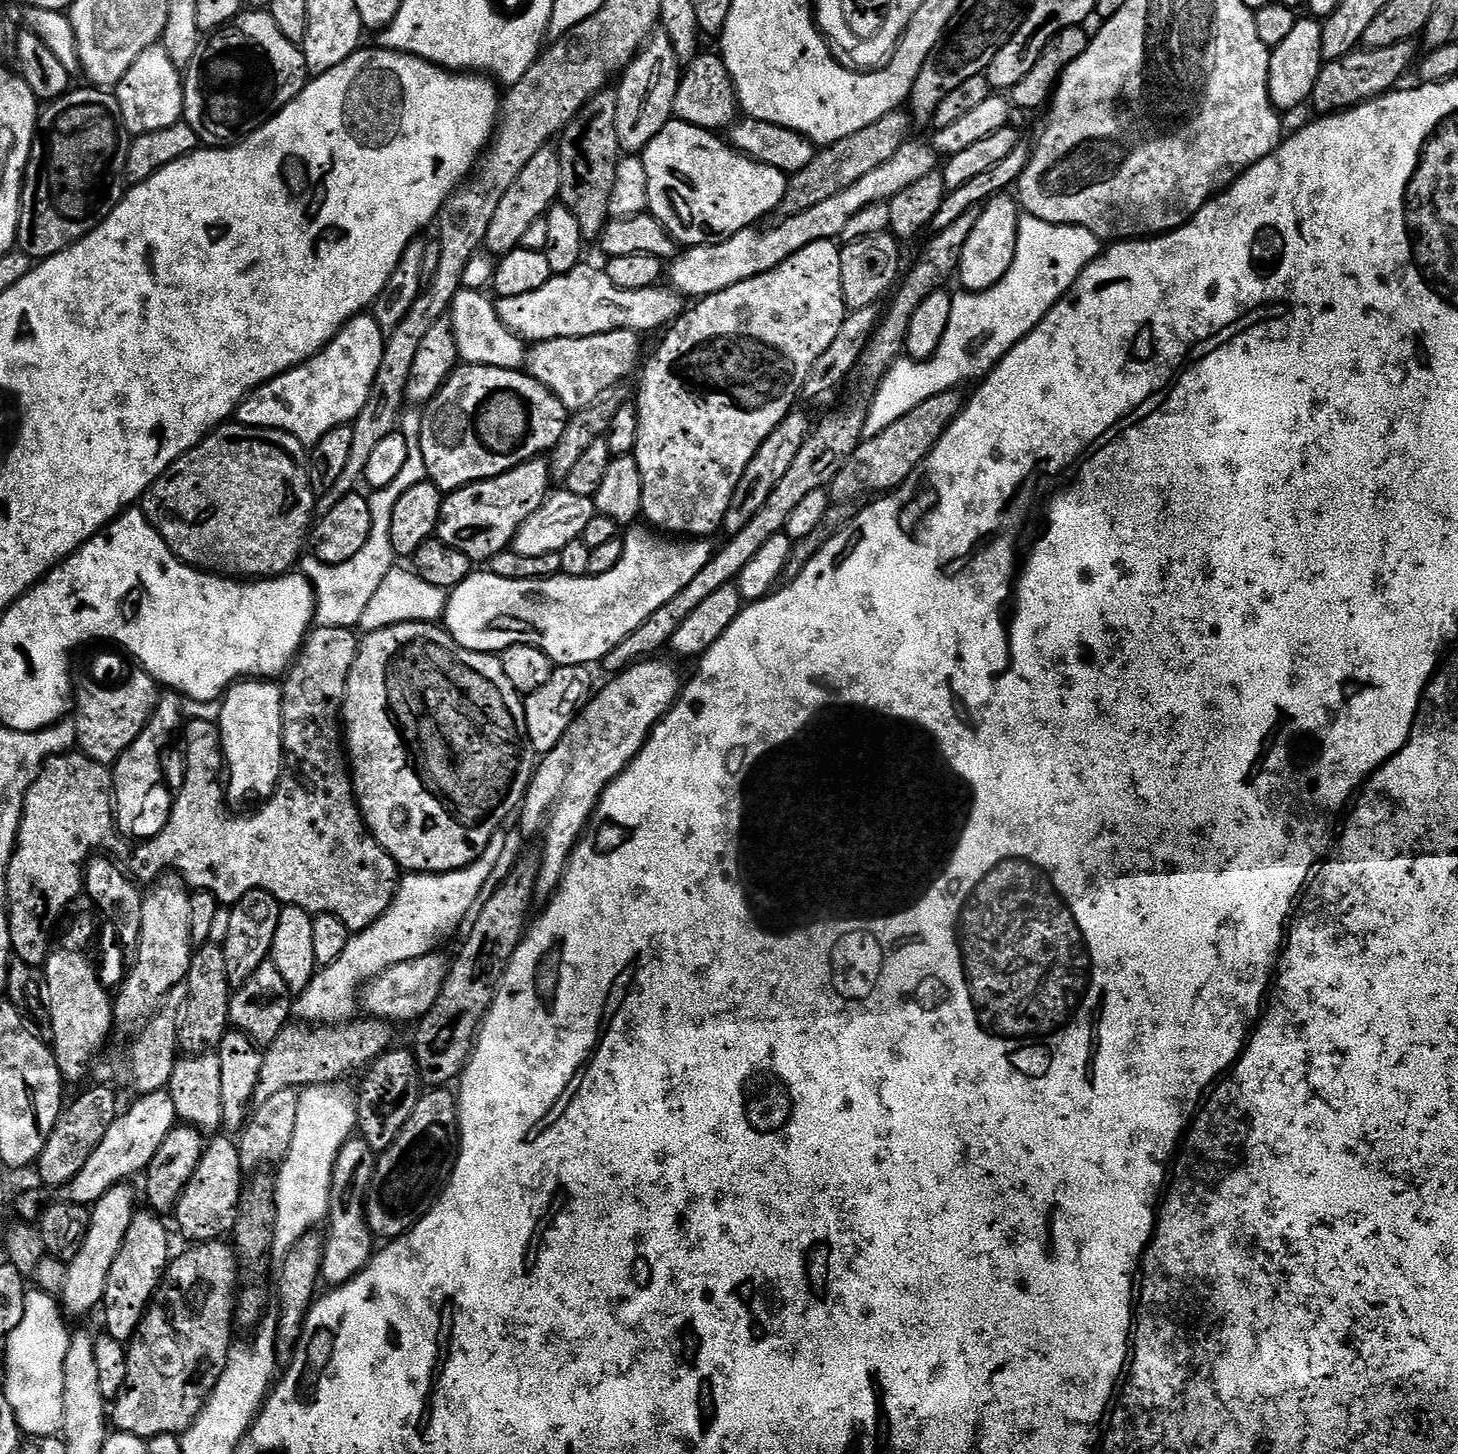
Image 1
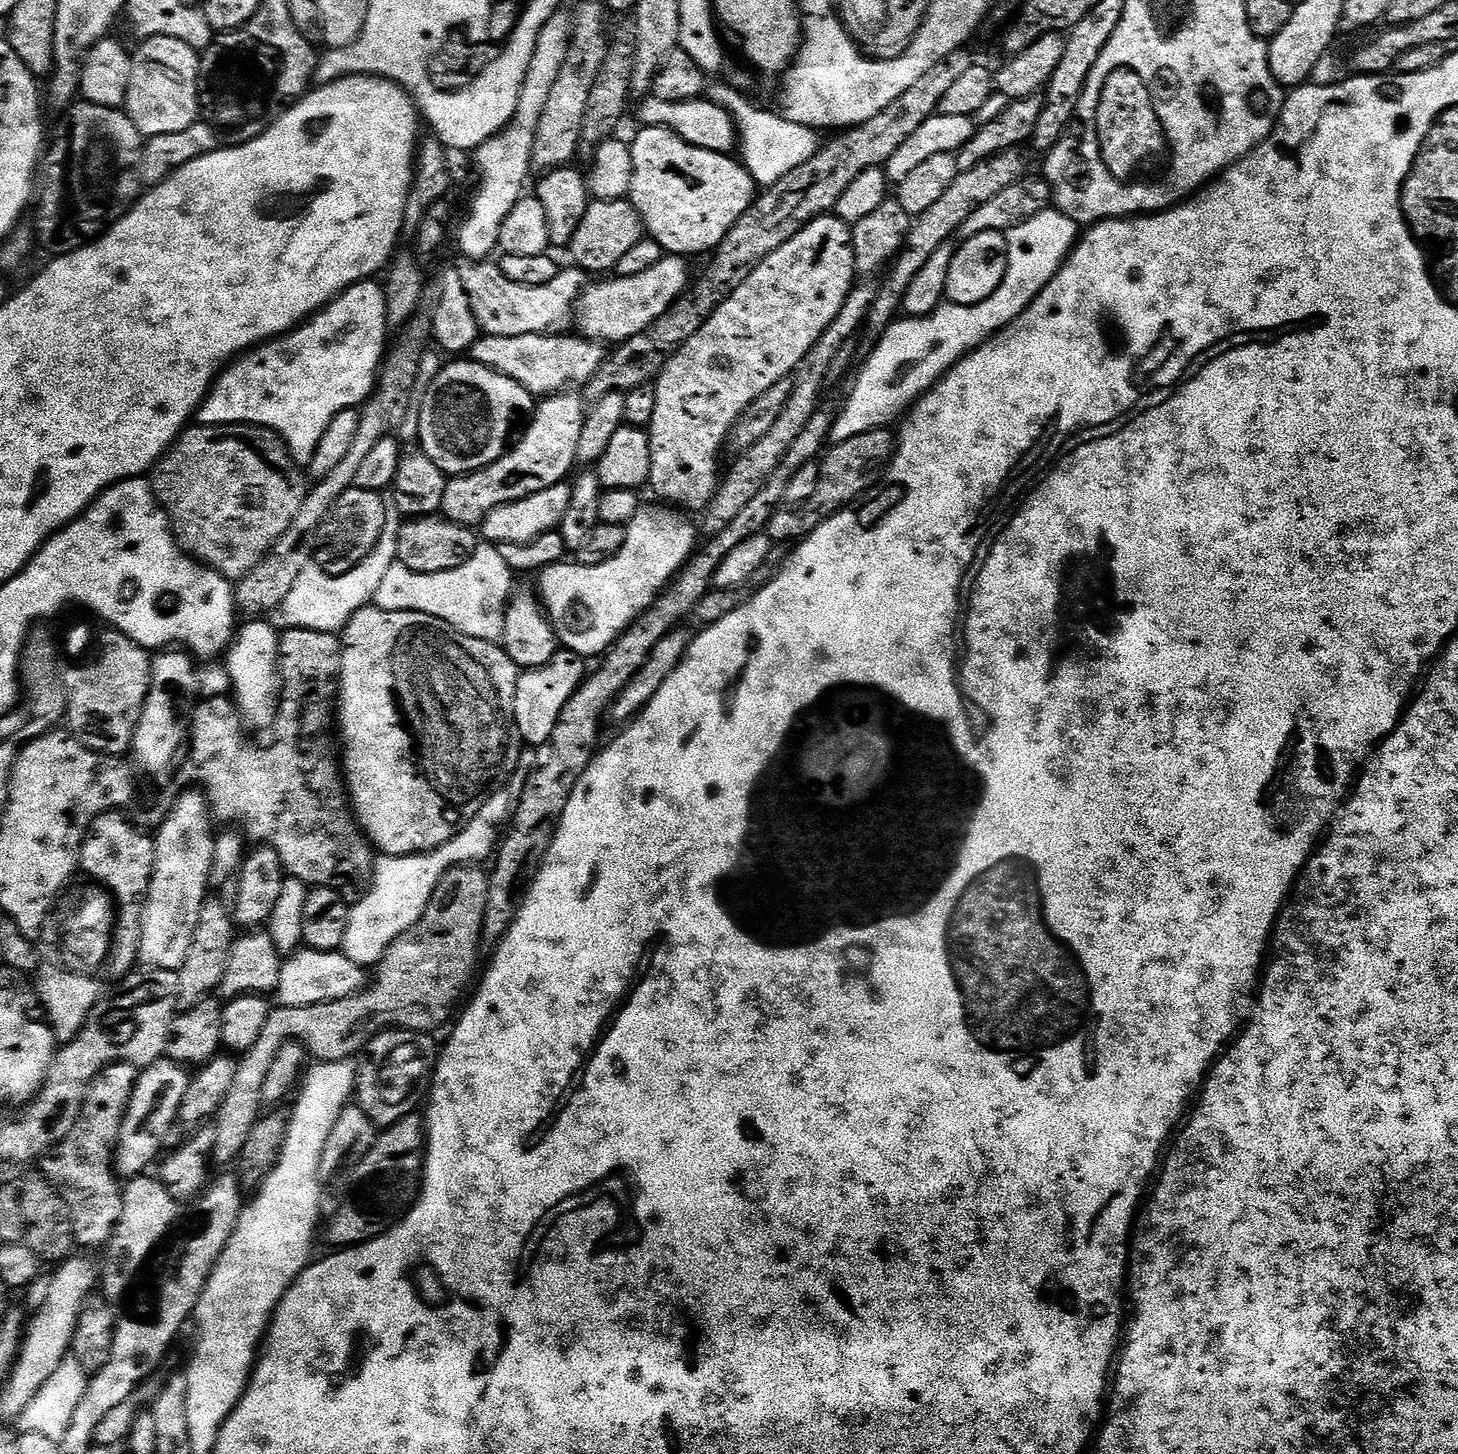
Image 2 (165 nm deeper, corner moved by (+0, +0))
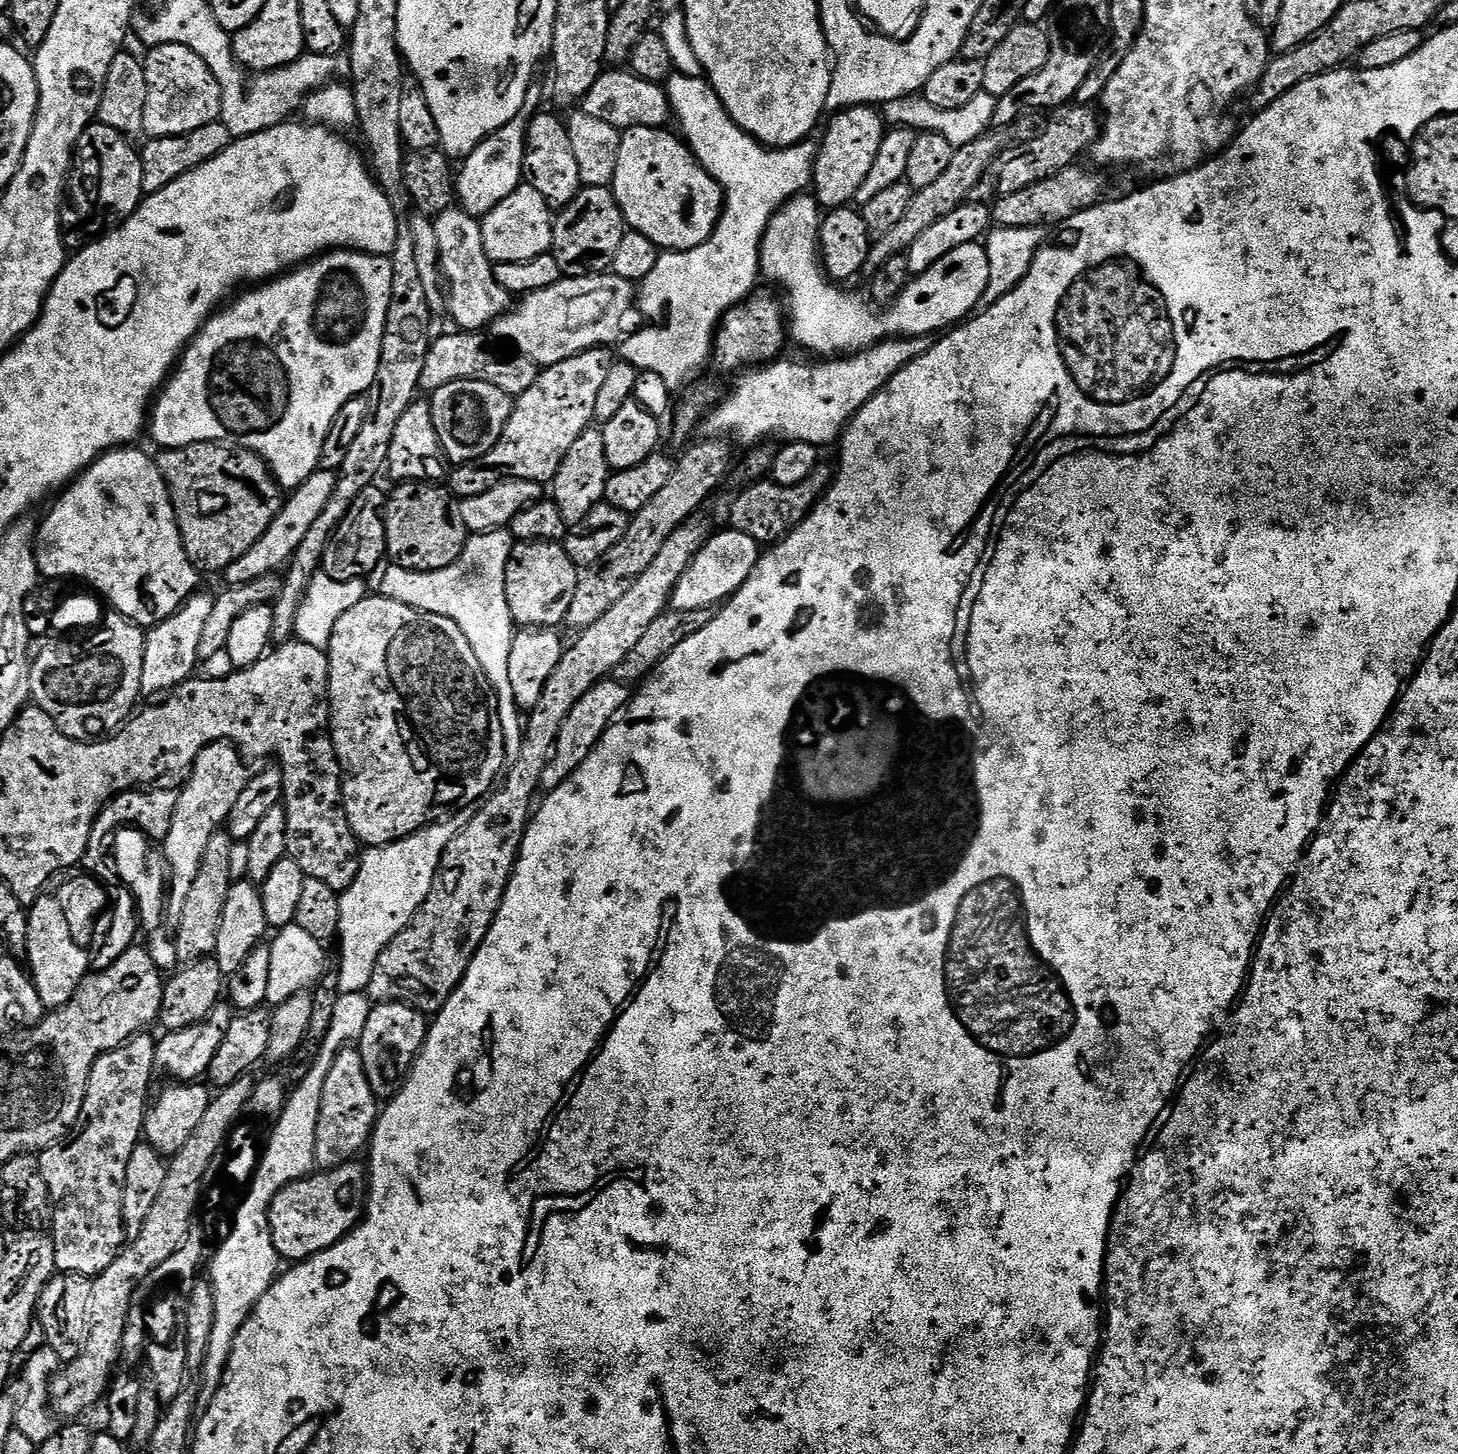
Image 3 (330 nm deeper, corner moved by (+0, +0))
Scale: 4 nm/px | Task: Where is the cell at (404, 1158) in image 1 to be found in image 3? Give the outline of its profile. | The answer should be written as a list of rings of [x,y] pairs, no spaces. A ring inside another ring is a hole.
[[[360,1162],[320,1170],[288,1184],[272,1199],[268,1211],[270,1234],[276,1253],[285,1261],[303,1262],[333,1248],[360,1223],[366,1212],[369,1193],[370,1172]]]

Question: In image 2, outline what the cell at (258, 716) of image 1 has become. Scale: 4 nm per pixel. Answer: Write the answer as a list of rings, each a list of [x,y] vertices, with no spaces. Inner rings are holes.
[[[264,618],[249,619],[244,633],[242,633],[242,628],[226,652],[228,673],[232,679],[231,695],[234,697],[234,703],[243,723],[249,729],[264,728],[264,730],[268,730],[276,720],[278,689],[280,687],[280,673],[278,671],[280,636],[267,624],[268,622]]]

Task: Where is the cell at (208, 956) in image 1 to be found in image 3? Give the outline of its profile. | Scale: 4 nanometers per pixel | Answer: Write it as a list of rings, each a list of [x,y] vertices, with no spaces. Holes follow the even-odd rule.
[[[221,830],[210,838],[206,846],[206,854],[202,858],[202,866],[198,868],[198,878],[194,878],[194,887],[186,898],[186,907],[178,917],[180,924],[176,928],[174,943],[176,959],[181,965],[187,966],[199,960],[211,957],[218,946],[218,926],[222,926],[222,910],[226,910],[228,895],[233,886],[230,874],[230,850],[233,841],[227,831]]]

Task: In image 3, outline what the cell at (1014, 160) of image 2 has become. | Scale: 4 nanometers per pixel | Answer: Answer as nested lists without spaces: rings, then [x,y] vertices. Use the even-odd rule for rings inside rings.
[[[1075,102],[1065,104],[1063,108],[1055,109],[1050,119],[1052,121],[1045,126],[1041,136],[1033,135],[1027,142],[1000,151],[986,174],[982,174],[980,184],[970,190],[968,200],[971,203],[991,205],[999,197],[1018,194],[1018,190],[1026,190],[1026,186],[1034,186],[1062,170],[1073,167],[1079,161],[1076,159],[1083,152],[1085,155],[1100,137],[1102,120],[1095,107]]]

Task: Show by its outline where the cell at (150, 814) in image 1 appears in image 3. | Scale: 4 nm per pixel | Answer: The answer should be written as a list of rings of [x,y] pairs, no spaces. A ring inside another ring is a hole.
[[[197,590],[170,618],[156,625],[145,635],[144,657],[142,658],[142,682],[140,691],[145,697],[167,694],[173,688],[183,684],[197,671],[200,655],[198,642],[202,642],[202,629],[206,627],[206,618],[214,611],[216,596],[213,593]]]

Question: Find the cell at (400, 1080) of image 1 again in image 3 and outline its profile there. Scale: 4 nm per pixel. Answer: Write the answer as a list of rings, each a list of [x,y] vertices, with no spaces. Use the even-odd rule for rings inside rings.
[[[380,1002],[373,1007],[370,1018],[366,1018],[366,1030],[360,1035],[358,1051],[377,1101],[387,1102],[403,1090],[424,1048],[429,1027],[429,1017],[409,1004]]]

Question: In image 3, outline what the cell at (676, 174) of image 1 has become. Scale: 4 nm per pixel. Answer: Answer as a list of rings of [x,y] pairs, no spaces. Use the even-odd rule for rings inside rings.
[[[638,126],[637,128],[623,129],[620,138],[620,149],[618,150],[618,166],[614,170],[614,178],[611,185],[612,193],[616,196],[618,206],[624,215],[625,225],[631,231],[641,232],[646,234],[646,238],[650,238],[656,243],[656,247],[669,252],[689,252],[691,248],[702,246],[712,236],[712,231],[715,230],[716,224],[720,220],[721,212],[725,208],[724,190],[720,184],[712,177],[707,170],[701,166],[696,160],[695,154],[691,151],[688,145],[679,135],[671,136],[668,130],[664,128],[647,128],[646,126]]]

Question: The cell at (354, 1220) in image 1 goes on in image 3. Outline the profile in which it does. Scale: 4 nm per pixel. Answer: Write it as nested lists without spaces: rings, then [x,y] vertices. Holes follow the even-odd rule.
[[[345,1046],[338,1055],[334,1066],[330,1066],[330,1074],[326,1074],[326,1082],[322,1088],[322,1102],[318,1114],[318,1126],[316,1127],[316,1141],[314,1152],[316,1154],[316,1168],[327,1170],[337,1168],[343,1164],[355,1161],[360,1151],[369,1147],[372,1132],[376,1129],[378,1119],[378,1101],[374,1090],[370,1088],[370,1082],[366,1076],[366,1070],[362,1064],[362,1058],[355,1047]]]

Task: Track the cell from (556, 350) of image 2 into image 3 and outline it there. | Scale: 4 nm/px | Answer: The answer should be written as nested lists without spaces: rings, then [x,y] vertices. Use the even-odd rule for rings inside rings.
[[[452,330],[449,336],[437,335],[428,347],[426,363],[422,366],[420,387],[425,393],[437,392],[446,382],[455,380],[485,380],[490,386],[498,386],[507,396],[520,396],[530,386],[534,386],[538,375],[538,366],[530,358],[519,354],[499,356],[496,352],[488,352],[488,344],[480,332]]]

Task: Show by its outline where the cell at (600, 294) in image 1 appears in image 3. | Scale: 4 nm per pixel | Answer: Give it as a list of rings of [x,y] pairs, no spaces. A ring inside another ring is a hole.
[[[459,206],[435,217],[440,269],[446,281],[446,310],[457,329],[480,332],[509,311],[510,293],[494,278],[494,265],[482,242],[481,221]]]

